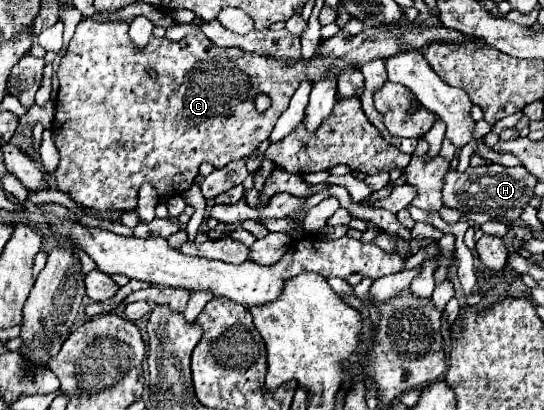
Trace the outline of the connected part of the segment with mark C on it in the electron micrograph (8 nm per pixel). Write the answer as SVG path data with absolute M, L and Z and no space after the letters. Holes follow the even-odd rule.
M82 19L70 39L68 53L58 67L60 91L52 123L54 143L60 153L60 163L54 171L56 185L78 205L94 211L136 209L138 189L142 183L152 183L158 195L182 195L194 183L200 163L208 161L220 169L234 159L248 157L264 139L268 139L304 77L316 81L316 77L332 73L340 75L344 65L364 65L374 59L384 59L388 53L396 53L396 45L400 45L400 41L404 41L404 45L412 45L412 49L420 49L420 45L428 45L432 41L470 39L472 37L464 37L464 33L444 27L420 31L412 29L412 25L404 25L400 33L388 33L388 29L366 29L354 37L338 33L336 37L322 41L322 57L314 57L308 65L304 61L298 61L296 65L280 65L278 61L268 61L268 57L244 53L242 49L216 47L204 37L204 33L188 35L180 43L152 37L150 45L138 51L130 43L128 23ZM148 69L156 69L156 77L150 77ZM256 93L266 93L270 97L272 105L266 113L256 113L252 105L252 97L256 97Z

